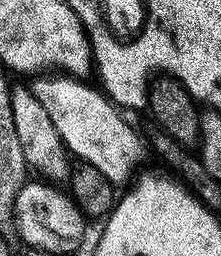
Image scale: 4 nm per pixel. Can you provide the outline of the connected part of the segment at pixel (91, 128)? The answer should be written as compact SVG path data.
M45 73L34 79L37 80L31 83L33 96L39 101L39 105L43 105L47 117L51 117L51 125L55 125L70 156L82 163L95 165L95 169L99 169L99 173L103 173L103 177L107 177L107 181L115 185L125 182L128 184L145 155L146 144L143 139L141 144L136 129L117 112L120 110L113 100L104 90L96 86L93 88L91 84L85 83L89 81L82 81L72 75Z

